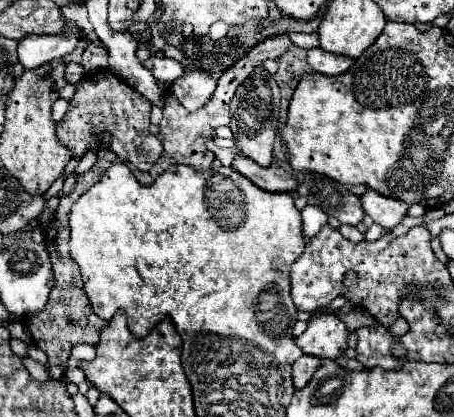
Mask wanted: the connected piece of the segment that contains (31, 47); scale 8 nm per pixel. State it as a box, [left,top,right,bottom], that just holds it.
[17,20,83,68]

